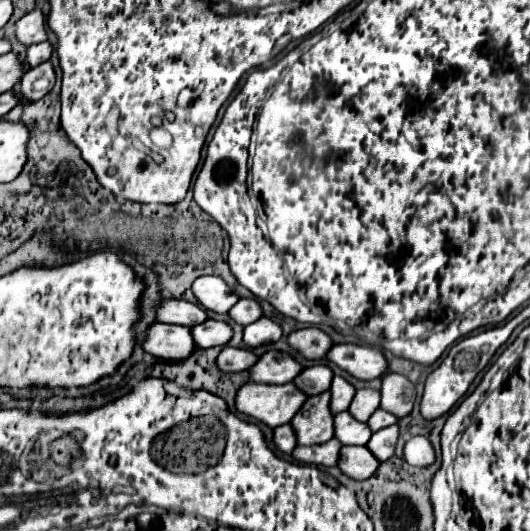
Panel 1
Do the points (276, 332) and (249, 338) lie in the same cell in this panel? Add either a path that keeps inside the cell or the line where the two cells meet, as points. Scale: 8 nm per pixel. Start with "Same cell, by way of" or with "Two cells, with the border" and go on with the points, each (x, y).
Same cell, by way of (250, 333)

